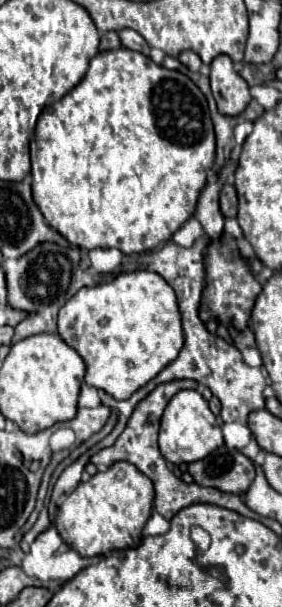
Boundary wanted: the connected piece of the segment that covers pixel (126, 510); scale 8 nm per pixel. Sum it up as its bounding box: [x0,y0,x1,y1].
[55,461,153,557]

